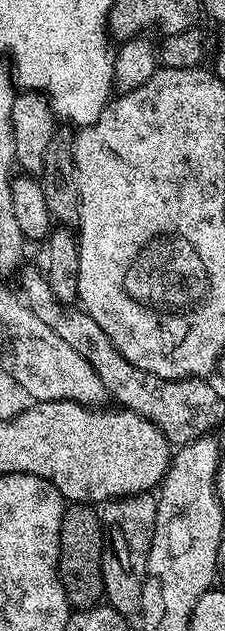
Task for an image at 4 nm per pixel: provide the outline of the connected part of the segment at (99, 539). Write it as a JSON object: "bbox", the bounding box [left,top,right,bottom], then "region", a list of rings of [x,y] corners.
{"bbox":[59,504,104,610],"region":[[[71,504],[63,511],[61,520],[61,532],[59,533],[59,583],[65,588],[67,602],[75,610],[87,610],[90,606],[100,605],[104,601],[103,597],[103,573],[101,572],[101,552],[103,551],[103,520],[100,511],[91,504]]]}

